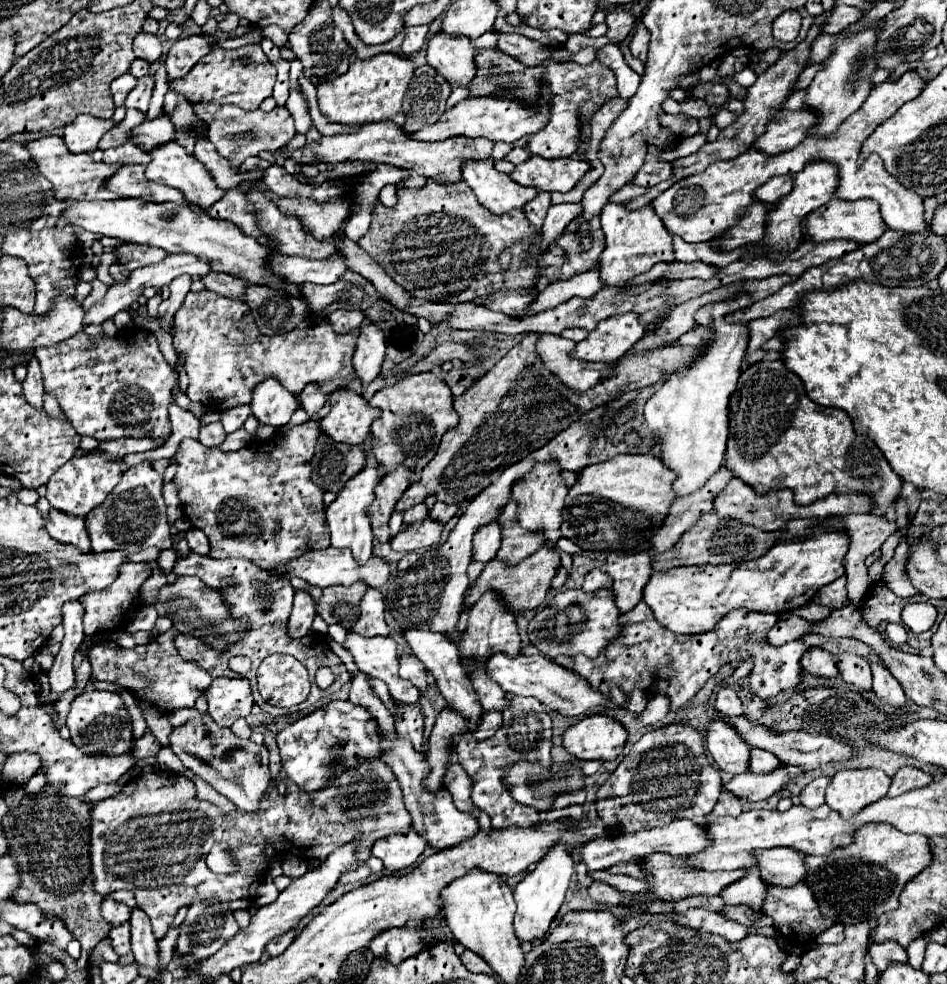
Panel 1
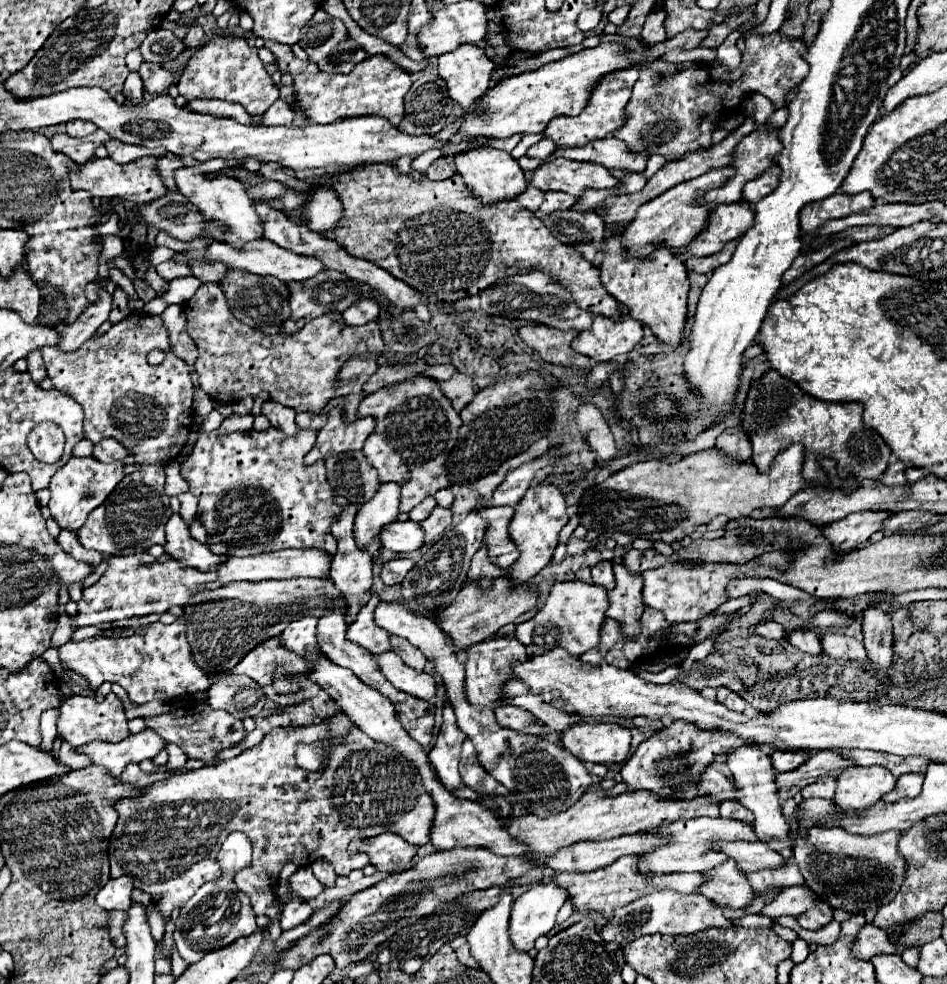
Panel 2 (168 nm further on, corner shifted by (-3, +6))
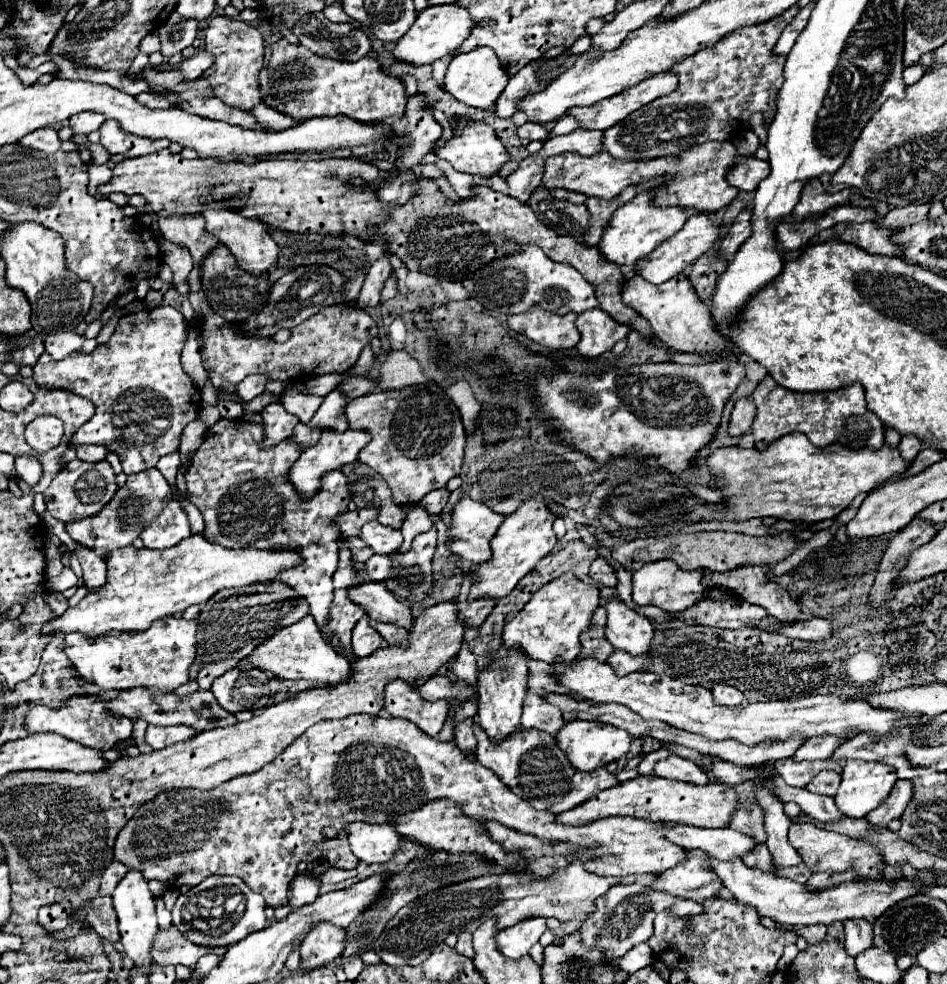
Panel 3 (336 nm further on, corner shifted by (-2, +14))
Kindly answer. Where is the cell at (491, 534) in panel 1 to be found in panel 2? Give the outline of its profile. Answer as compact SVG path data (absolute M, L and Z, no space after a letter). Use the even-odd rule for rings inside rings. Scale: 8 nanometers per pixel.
M482 545L474 553L474 557L472 557L472 565L470 565L470 571L468 571L468 579L480 579L482 581L482 587L490 587L490 581L494 577L504 575L504 573L506 573L504 569L498 569L498 565L490 561L488 549L486 549L486 545Z

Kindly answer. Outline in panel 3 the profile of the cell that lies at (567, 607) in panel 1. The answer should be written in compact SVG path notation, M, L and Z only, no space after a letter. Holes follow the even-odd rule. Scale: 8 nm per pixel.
M565 573L541 587L525 609L505 625L503 647L519 647L529 659L545 661L549 665L555 663L555 659L561 659L563 663L575 661L581 651L579 635L587 629L595 607L599 607L599 589L579 581L573 573Z

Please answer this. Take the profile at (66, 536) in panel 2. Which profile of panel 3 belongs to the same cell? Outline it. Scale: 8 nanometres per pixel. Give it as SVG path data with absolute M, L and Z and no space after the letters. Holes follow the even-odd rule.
M77 545L77 557L83 567L83 583L89 591L97 591L107 583L105 577L105 561L91 549L83 549Z

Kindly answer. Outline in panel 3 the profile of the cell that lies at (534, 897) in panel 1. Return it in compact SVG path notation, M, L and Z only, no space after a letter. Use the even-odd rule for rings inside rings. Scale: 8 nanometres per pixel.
M527 919L519 925L513 925L513 929L499 931L495 943L507 959L521 959L529 955L529 949L539 941L545 931L545 919Z

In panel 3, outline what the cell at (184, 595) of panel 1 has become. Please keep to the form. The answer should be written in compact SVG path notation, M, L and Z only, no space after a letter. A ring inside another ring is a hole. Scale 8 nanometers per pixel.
M281 581L259 583L259 591L261 593L229 597L219 603L211 599L201 605L203 609L197 617L197 661L203 663L197 683L201 679L201 689L209 689L215 677L219 677L223 671L229 671L231 667L237 667L237 663L247 657L255 645L267 641L267 637L271 637L277 629L289 627L309 613L307 601L303 597L289 599L289 585Z

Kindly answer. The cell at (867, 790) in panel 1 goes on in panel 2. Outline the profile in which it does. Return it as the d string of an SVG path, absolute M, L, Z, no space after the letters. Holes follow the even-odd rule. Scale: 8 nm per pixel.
M846 767L836 779L834 803L840 809L866 809L892 791L896 779L884 767Z

